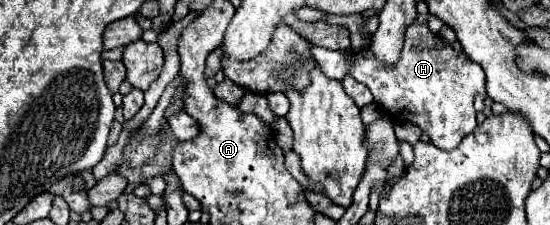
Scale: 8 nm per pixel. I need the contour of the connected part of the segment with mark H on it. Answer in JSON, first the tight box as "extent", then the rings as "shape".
{"extent":[347,21,487,151],"shape":[[[415,21],[407,27],[401,57],[391,67],[377,61],[369,45],[359,51],[349,49],[347,57],[351,67],[349,75],[371,89],[377,107],[391,117],[417,125],[429,135],[435,147],[451,151],[477,127],[473,101],[475,95],[487,97],[483,67],[469,61],[465,53],[457,53],[453,47],[445,45],[435,33],[431,33],[427,23]]]}

